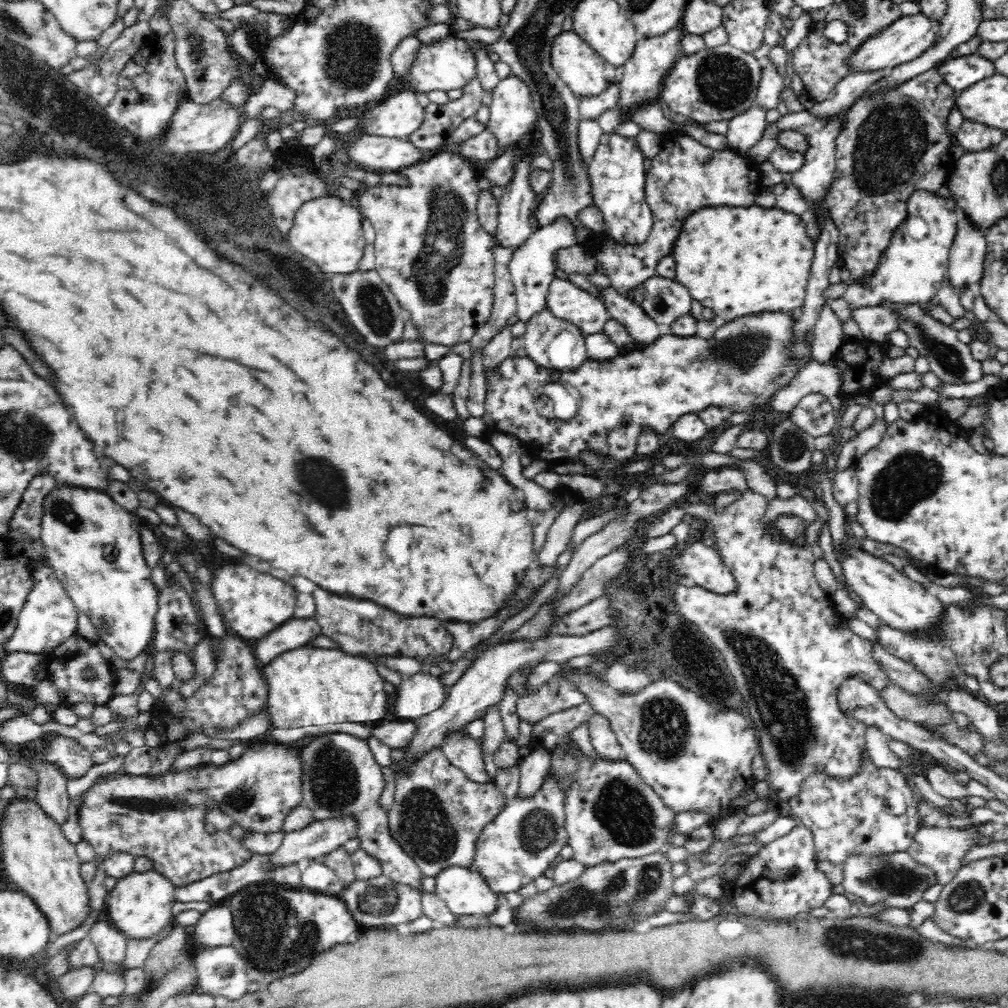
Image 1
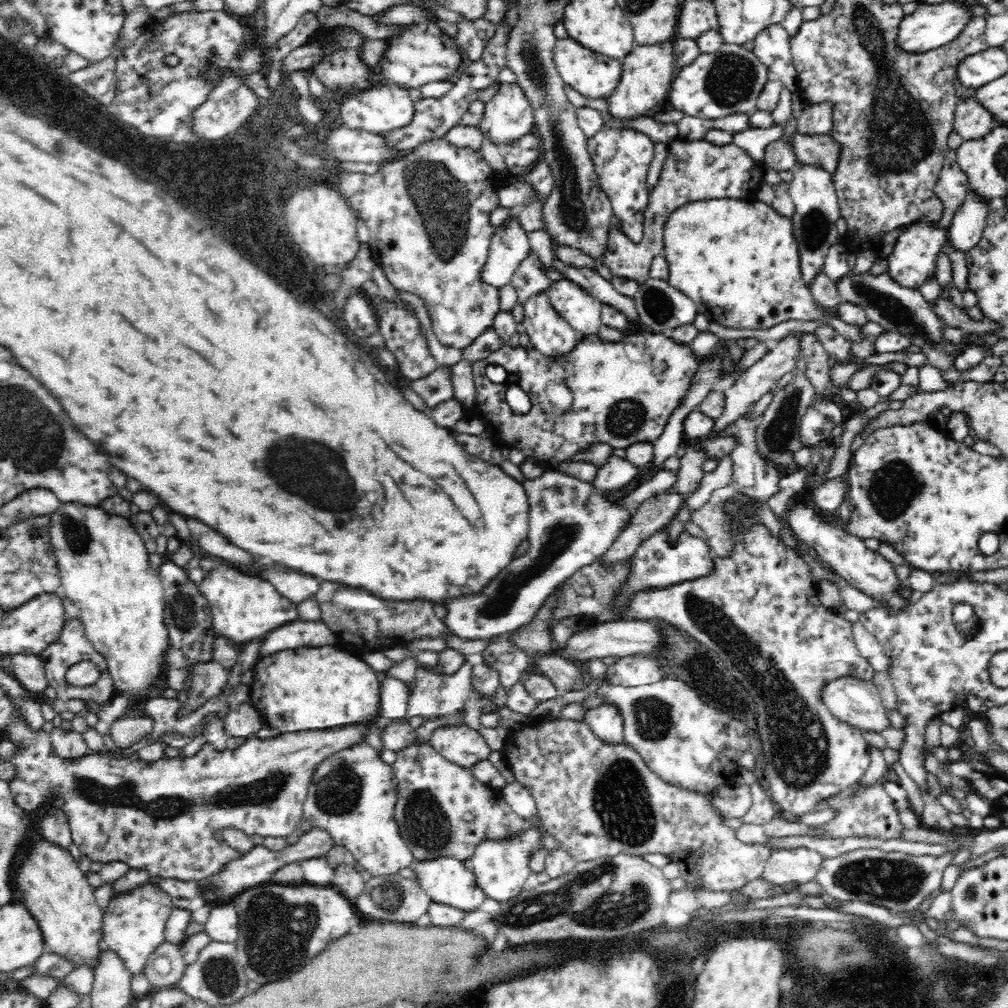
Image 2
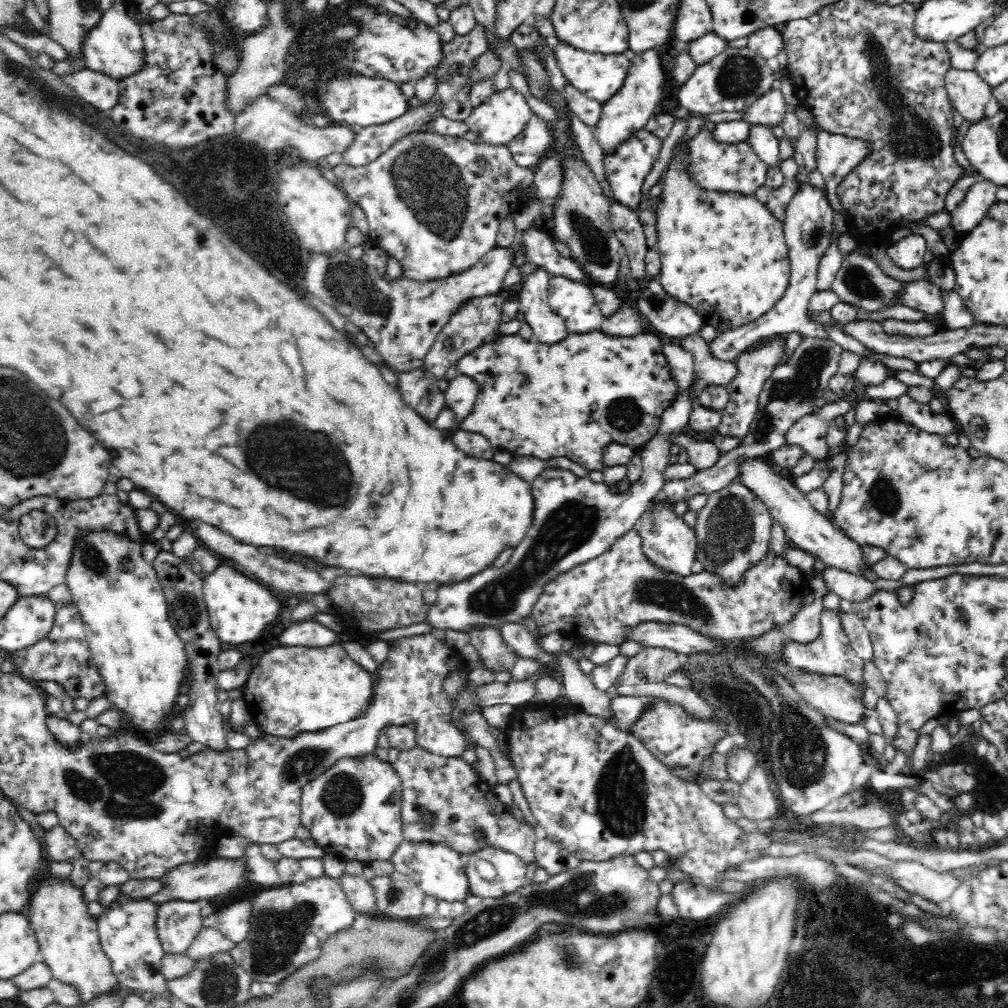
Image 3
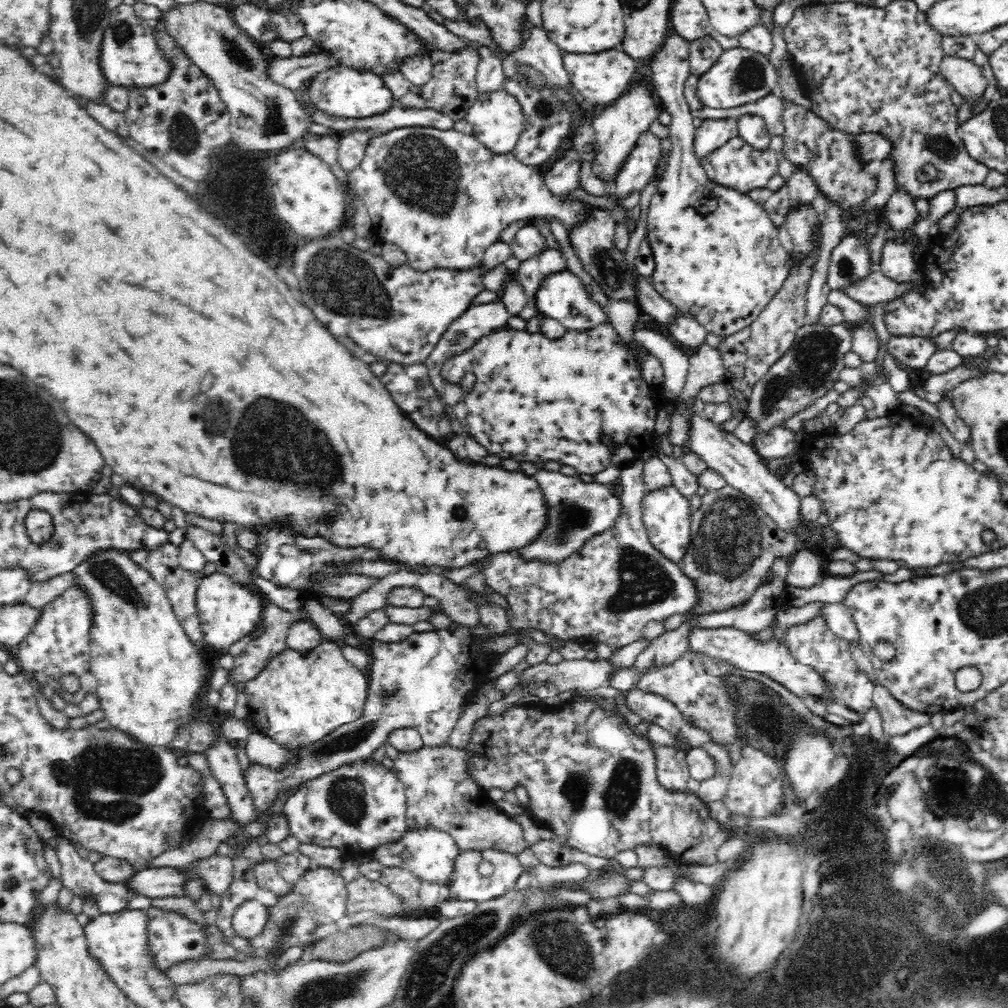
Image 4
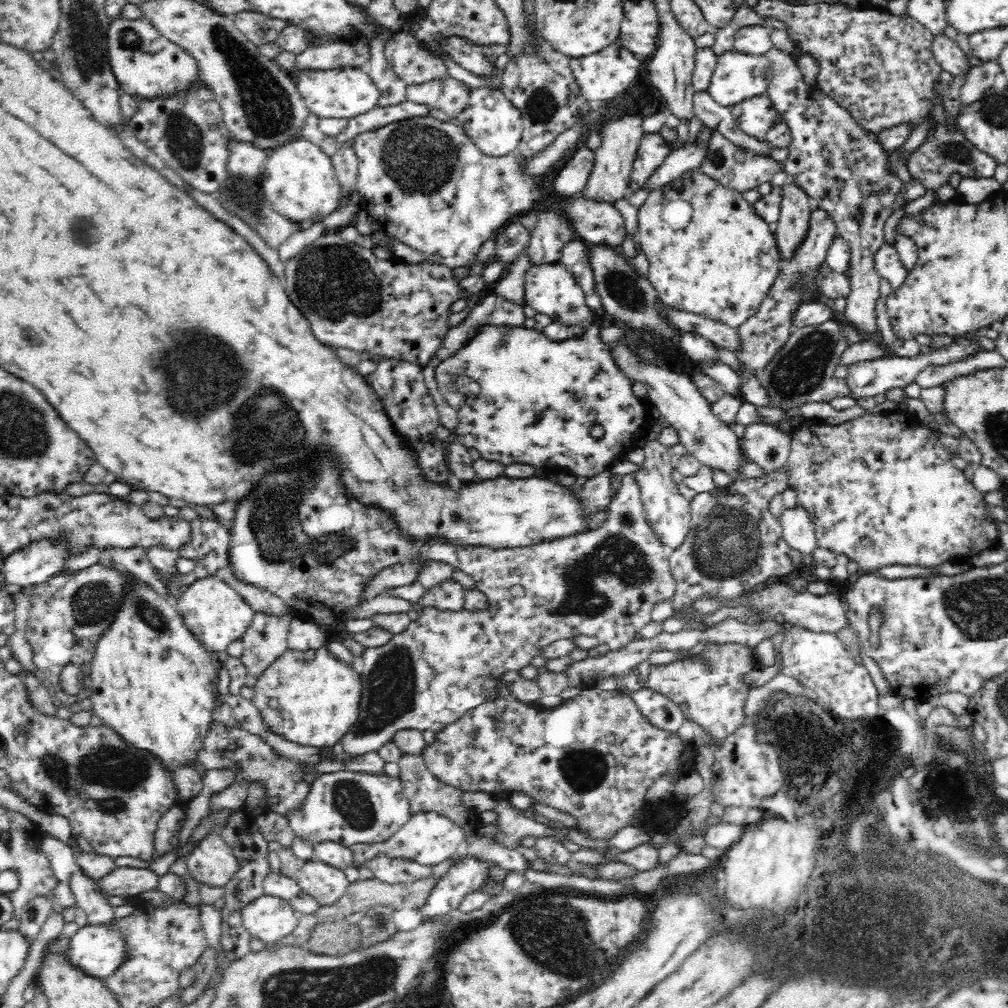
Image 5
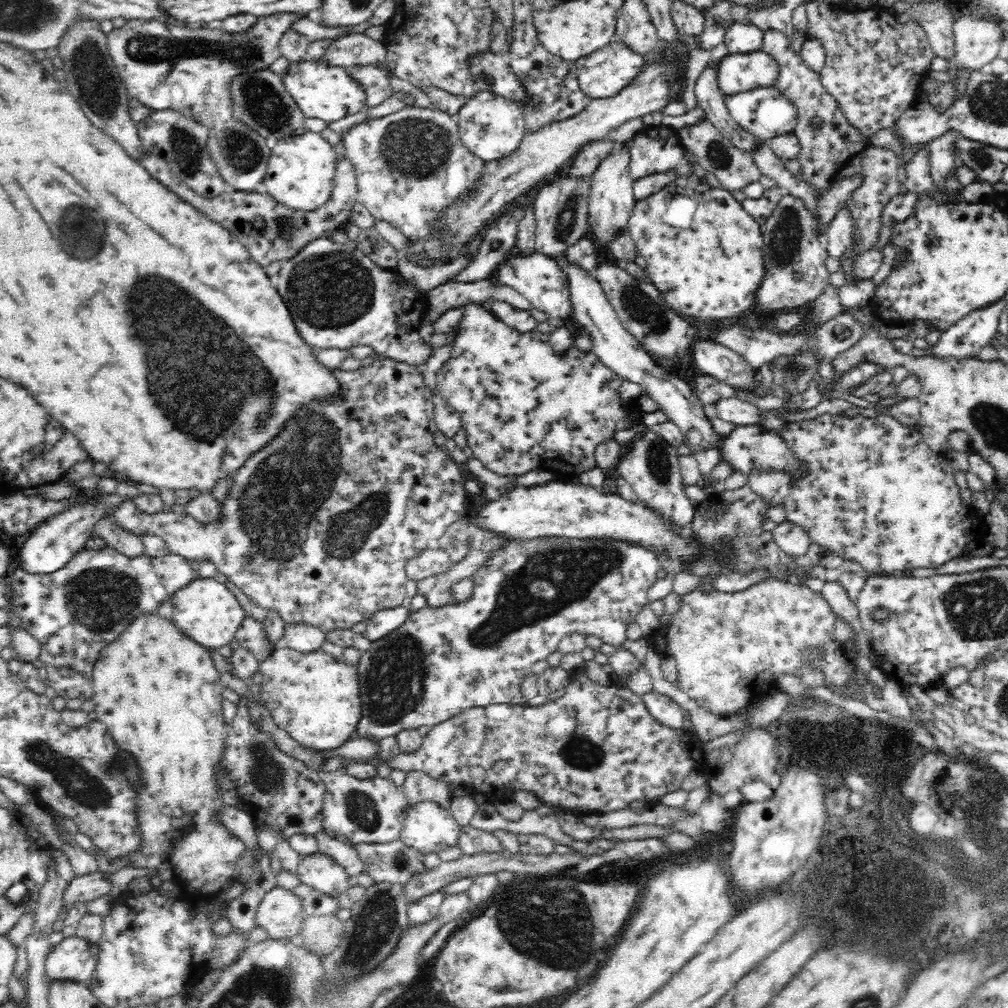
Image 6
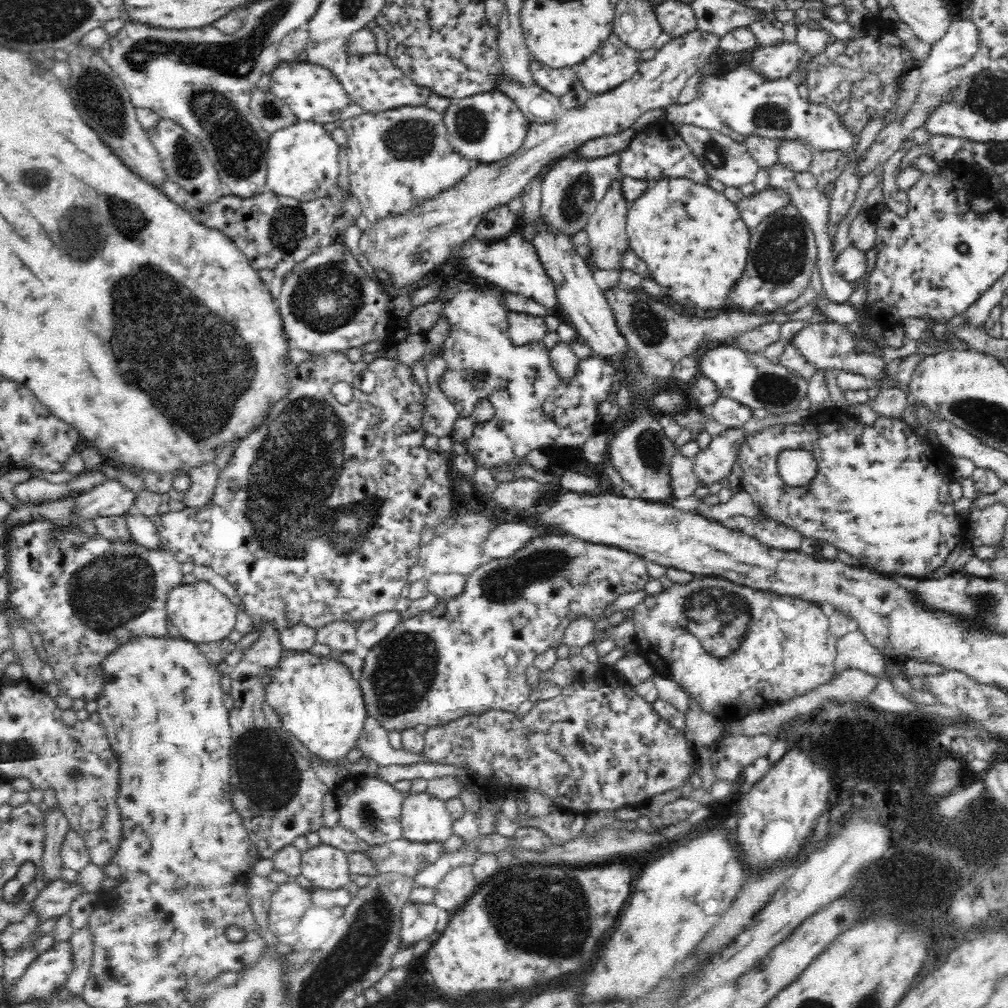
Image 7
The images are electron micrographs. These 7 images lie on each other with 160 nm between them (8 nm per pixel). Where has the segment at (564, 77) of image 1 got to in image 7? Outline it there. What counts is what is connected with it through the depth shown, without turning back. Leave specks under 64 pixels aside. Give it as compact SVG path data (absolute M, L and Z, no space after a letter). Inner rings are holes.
M612 33L598 50L574 67L582 85L593 95L604 94L632 79L644 54L629 48Z

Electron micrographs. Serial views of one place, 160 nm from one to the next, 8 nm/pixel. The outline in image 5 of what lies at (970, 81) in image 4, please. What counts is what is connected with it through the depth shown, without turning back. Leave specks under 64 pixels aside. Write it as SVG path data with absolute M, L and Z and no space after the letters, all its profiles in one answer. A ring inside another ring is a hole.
M936 34L932 40L932 53L943 71L952 76L968 70L968 58L957 46L957 43L946 34Z

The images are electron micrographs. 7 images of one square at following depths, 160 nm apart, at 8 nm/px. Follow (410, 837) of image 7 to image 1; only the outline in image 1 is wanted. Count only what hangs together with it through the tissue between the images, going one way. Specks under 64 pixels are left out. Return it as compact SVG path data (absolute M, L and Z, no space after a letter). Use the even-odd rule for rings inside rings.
M446 865L434 876L435 895L457 915L489 915L496 910L499 895L494 894L473 867Z

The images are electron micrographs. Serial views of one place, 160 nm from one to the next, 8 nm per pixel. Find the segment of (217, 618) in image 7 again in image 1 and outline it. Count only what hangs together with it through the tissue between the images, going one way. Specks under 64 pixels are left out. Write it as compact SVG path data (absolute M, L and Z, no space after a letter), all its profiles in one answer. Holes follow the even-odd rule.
M222 564L213 572L209 584L218 606L218 612L227 631L242 639L256 640L266 636L278 626L282 626L290 616L294 616L296 608L296 592L292 586L272 578L270 574L260 574L249 565Z

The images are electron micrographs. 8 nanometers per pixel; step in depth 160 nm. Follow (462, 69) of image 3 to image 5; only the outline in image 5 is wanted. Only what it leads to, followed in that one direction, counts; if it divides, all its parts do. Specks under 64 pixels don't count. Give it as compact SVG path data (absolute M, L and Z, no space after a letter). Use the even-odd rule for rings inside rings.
M449 76L444 81L408 85L404 101L424 104L456 119L460 118L469 104L470 93L465 88L466 84Z

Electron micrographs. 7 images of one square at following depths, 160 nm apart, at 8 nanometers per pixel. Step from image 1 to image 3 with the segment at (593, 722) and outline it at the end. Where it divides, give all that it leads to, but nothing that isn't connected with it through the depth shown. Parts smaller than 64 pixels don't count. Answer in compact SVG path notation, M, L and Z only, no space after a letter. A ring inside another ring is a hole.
M618 695L612 700L612 709L616 713L616 718L611 720L616 727L626 731L629 726L642 718L642 712L646 714L652 706L656 706L656 702L658 702L656 696Z

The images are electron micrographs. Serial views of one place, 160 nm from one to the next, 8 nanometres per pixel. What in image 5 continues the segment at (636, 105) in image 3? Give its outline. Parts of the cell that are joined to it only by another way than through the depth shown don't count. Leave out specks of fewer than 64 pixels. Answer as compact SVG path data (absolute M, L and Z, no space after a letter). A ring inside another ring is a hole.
M638 113L626 114L623 118L604 122L601 128L601 146L594 152L594 167L587 186L581 196L589 202L605 202L614 207L616 202L628 199L634 190L631 188L633 162L640 141L644 136L643 116Z

